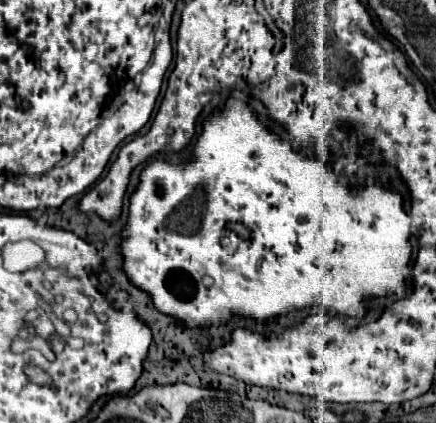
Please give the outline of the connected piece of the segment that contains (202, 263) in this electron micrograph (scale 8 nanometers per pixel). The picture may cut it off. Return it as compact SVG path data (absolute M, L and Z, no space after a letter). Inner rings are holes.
M231 100L223 108L223 112L217 112L203 124L203 132L197 138L197 144L193 150L193 162L167 164L163 160L155 160L141 172L141 184L131 196L129 220L127 220L127 228L123 230L123 242L121 242L121 250L125 256L125 272L135 286L149 292L159 312L175 316L185 326L217 326L217 324L225 324L231 316L237 316L237 314L259 318L259 320L269 320L273 316L285 316L293 310L303 310L303 308L311 310L317 304L323 304L331 312L337 312L343 316L363 318L367 312L367 302L371 298L403 292L403 274L405 274L405 266L409 260L409 236L412 236L413 221L410 209L407 211L403 209L405 205L402 195L397 194L391 187L387 187L381 181L375 181L371 184L353 187L355 190L352 190L351 186L345 182L347 180L343 178L342 173L338 174L331 166L319 162L317 158L309 158L309 156L295 152L287 140L267 130L247 104L243 104L241 100ZM273 166L289 166L289 168L279 174L273 174Z

